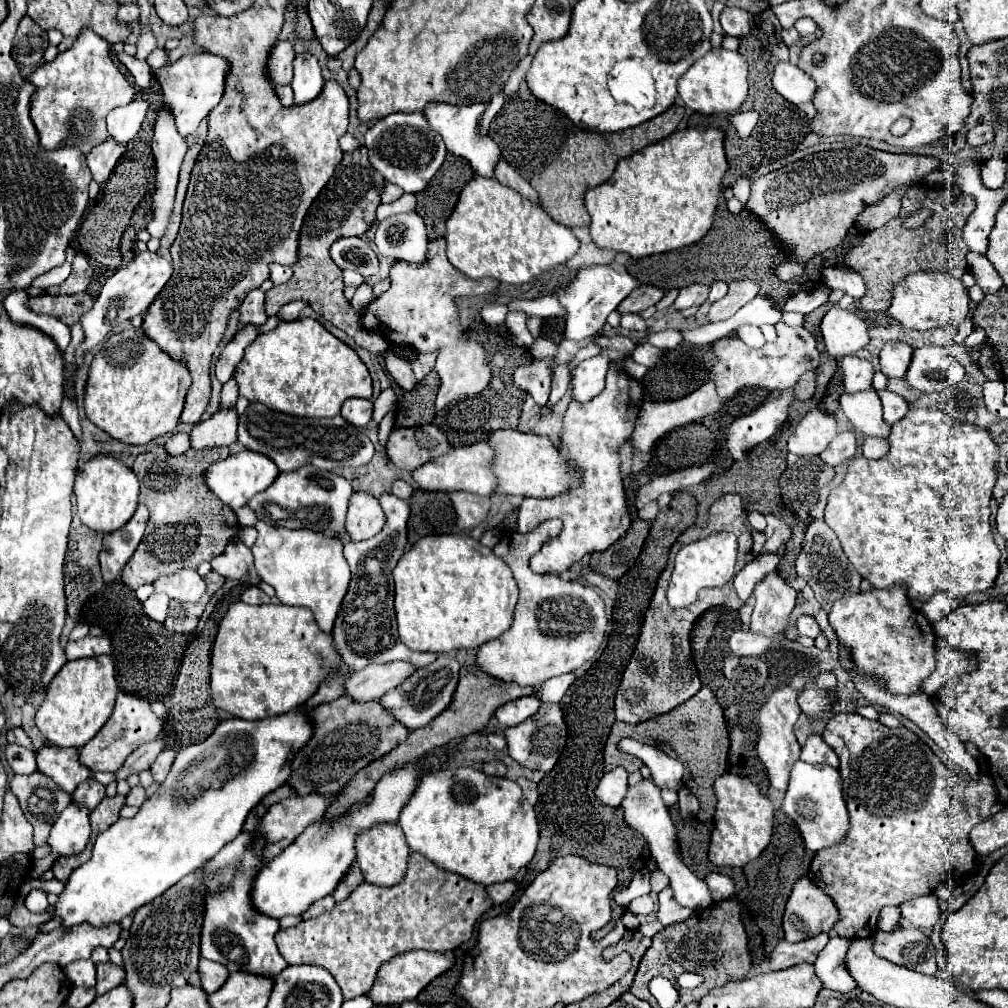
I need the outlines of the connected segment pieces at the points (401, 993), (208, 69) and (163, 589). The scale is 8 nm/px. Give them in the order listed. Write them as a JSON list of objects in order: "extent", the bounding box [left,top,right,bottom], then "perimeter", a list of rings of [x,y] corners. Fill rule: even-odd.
[{"extent":[366,950,454,1004],"perimeter":[[[426,950],[404,952],[396,958],[390,958],[388,962],[384,962],[384,966],[380,966],[380,970],[376,974],[376,982],[366,996],[374,1004],[402,1004],[404,1000],[414,1000],[424,986],[428,986],[436,976],[446,972],[452,964],[454,964],[452,952],[448,952],[448,954],[436,954],[436,952],[426,952]]]},{"extent":[158,52,228,138],"perimeter":[[[200,52],[200,54],[186,54],[174,64],[164,66],[158,72],[158,82],[164,88],[162,90],[162,106],[174,116],[176,128],[184,138],[188,138],[192,132],[196,132],[198,124],[208,116],[208,112],[220,102],[224,94],[224,78],[228,72],[228,62],[220,56]]]},{"extent":[152,569,206,604],"perimeter":[[[181,569],[174,574],[159,578],[152,594],[166,594],[180,604],[196,604],[206,592],[206,577],[200,578],[196,570]]]}]

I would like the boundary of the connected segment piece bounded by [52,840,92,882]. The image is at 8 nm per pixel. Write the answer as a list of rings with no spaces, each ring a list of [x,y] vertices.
[[[90,840],[90,844],[86,846],[84,854],[72,856],[72,858],[68,858],[68,860],[64,860],[64,862],[56,862],[56,866],[52,866],[54,876],[56,876],[60,882],[66,882],[68,876],[72,874],[72,870],[76,870],[80,864],[84,864],[84,862],[90,860],[90,854],[92,854],[92,840]]]

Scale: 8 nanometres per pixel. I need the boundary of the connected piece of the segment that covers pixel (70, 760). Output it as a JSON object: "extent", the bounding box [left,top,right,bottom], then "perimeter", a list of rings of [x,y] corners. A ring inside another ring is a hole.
{"extent":[36,744,90,794],"perimeter":[[[46,744],[36,752],[36,760],[40,772],[50,776],[68,794],[72,794],[80,782],[90,778],[90,770],[78,760],[76,748],[56,748]]]}

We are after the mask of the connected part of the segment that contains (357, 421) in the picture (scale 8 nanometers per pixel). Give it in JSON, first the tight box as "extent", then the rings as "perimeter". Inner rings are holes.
{"extent":[342,398,372,426],"perimeter":[[[348,398],[342,404],[342,418],[352,426],[366,426],[372,418],[372,402],[366,398]]]}

